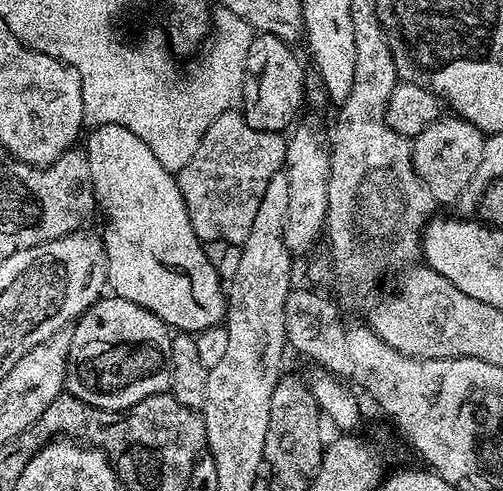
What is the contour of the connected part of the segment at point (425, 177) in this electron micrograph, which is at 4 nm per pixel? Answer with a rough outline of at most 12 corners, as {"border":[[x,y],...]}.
{"border":[[455,114],[414,137],[412,165],[437,205],[473,187],[485,133]]}

